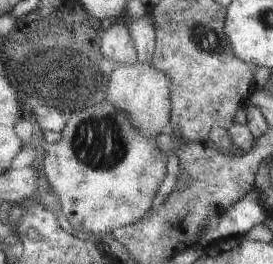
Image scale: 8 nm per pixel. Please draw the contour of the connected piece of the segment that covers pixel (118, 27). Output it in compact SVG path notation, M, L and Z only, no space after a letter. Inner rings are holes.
M126 18L112 21L112 27L101 37L101 54L114 66L138 62Z

